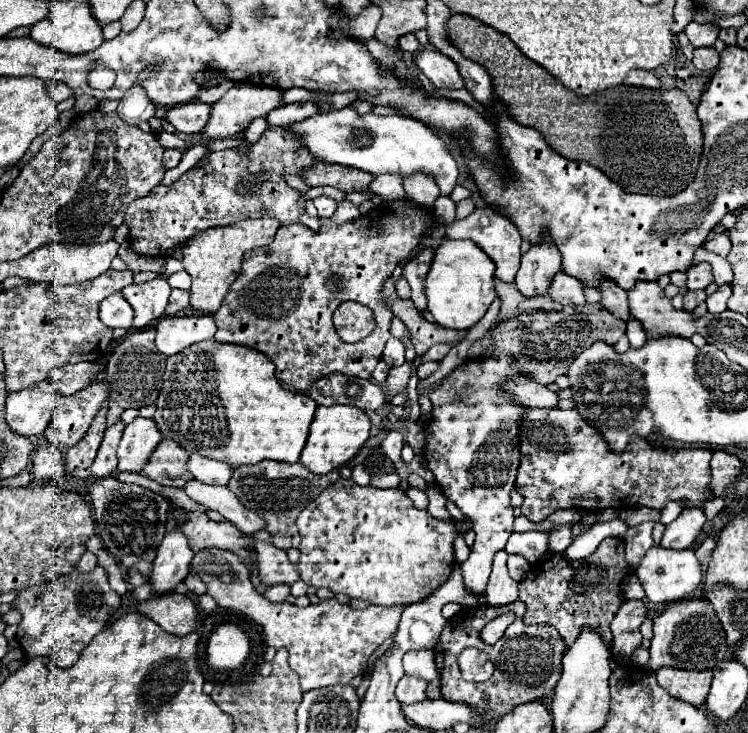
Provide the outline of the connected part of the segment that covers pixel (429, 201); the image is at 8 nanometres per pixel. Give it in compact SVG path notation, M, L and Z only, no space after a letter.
M416 173L414 177L406 177L404 181L404 189L406 189L406 197L418 203L426 203L426 205L434 205L436 197L440 195L438 185L434 185L434 177L430 177L428 173Z

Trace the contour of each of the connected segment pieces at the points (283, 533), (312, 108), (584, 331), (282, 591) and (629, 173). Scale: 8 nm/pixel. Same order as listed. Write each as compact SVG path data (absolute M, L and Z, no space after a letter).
M262 461L256 465L244 465L234 469L234 475L228 483L230 491L236 493L236 497L246 503L248 507L256 509L260 515L266 517L268 533L274 537L274 545L288 551L290 547L300 545L300 535L296 529L296 517L298 513L310 503L310 499L318 497L322 489L336 483L340 475L336 471L326 475L316 475L310 469L306 469L302 463L278 463L278 461Z
M300 101L300 103L290 103L290 105L282 105L274 111L268 113L268 125L278 125L278 127L286 127L290 123L302 121L310 115L314 115L318 111L318 105L312 101Z
M586 303L582 307L568 305L562 311L536 311L530 315L522 313L520 317L500 323L490 331L498 345L494 353L514 353L518 357L518 369L522 369L522 373L528 373L542 385L554 383L556 377L566 375L574 357L578 357L594 341L608 341L608 345L614 345L624 333L626 325L610 311L606 311L600 303Z
M286 584L273 585L264 591L264 597L275 603L285 602L286 597L290 595L290 589L291 587L288 587Z
M452 15L448 21L450 41L466 55L466 59L482 65L492 81L494 93L502 103L508 105L508 113L526 127L538 129L548 145L570 161L586 161L598 169L602 169L612 181L624 187L628 193L644 193L670 197L686 189L696 175L700 155L702 155L702 127L696 115L696 107L680 89L642 89L642 87L626 87L618 85L614 89L598 91L590 97L576 97L574 91L566 89L554 75L550 75L544 67L528 59L504 33L484 25L478 19L468 15Z

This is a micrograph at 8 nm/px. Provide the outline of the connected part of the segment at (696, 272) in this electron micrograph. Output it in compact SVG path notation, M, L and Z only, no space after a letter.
M700 263L700 265L694 265L692 269L688 269L688 283L686 283L686 287L688 287L690 291L706 289L712 281L714 281L714 279L712 279L710 263Z

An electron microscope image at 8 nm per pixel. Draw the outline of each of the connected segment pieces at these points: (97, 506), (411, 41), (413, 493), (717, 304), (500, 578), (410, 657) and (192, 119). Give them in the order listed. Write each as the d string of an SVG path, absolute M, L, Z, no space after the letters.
M114 477L96 479L90 487L90 499L96 519L96 535L102 539L104 547L120 561L124 567L136 567L144 577L150 577L152 561L156 549L166 533L166 513L170 501L158 493L144 489L140 485L120 483Z
M408 33L408 35L400 37L398 45L400 45L400 49L402 49L402 51L406 51L406 53L416 53L416 51L420 51L420 49L422 49L422 47L420 47L420 43L418 43L418 39L416 39L416 35L412 35L412 33Z
M408 487L406 495L414 501L414 505L416 505L418 509L426 509L426 507L428 507L428 499L426 499L424 491L420 491L420 489L416 489L416 487Z
M722 285L716 293L706 297L706 309L708 313L722 313L726 309L726 301L732 295L732 287L730 285Z
M498 551L494 555L492 575L490 575L488 589L486 589L488 605L498 605L500 607L500 605L506 605L506 603L512 603L512 601L518 599L518 583L508 577L506 559L508 559L506 551Z
M406 651L402 663L408 675L422 677L424 681L434 681L438 677L438 669L434 665L434 651Z
M198 99L186 103L186 105L176 105L172 109L166 111L164 119L176 127L178 133L188 133L188 135L194 135L194 133L200 133L206 125L210 117L210 105L206 103L200 103Z

